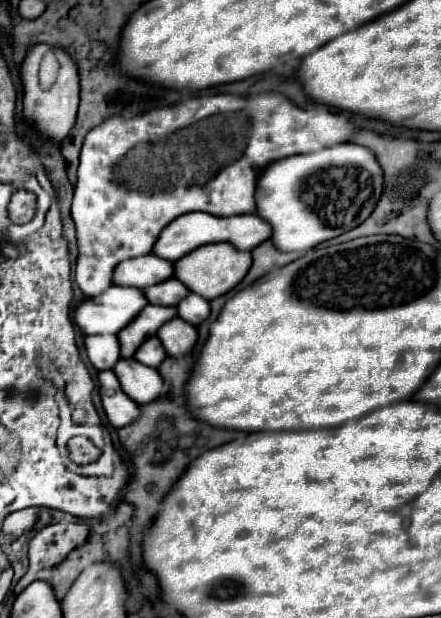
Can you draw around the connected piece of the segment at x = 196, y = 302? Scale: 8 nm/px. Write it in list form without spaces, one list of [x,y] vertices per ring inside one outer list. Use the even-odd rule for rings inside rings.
[[[190,292],[190,294],[186,296],[186,300],[182,300],[182,304],[176,306],[176,310],[178,310],[178,316],[180,316],[182,320],[198,326],[200,322],[204,322],[204,320],[208,318],[208,314],[210,314],[210,304],[208,304],[208,300],[204,300],[202,296]]]

